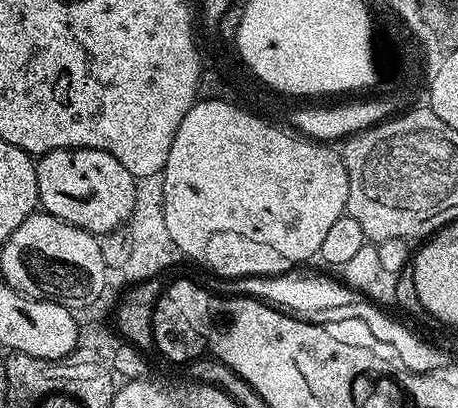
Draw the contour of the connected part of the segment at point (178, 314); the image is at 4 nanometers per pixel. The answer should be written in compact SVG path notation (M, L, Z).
M191 280L168 283L155 299L153 310L153 345L167 360L186 365L202 357L209 348L209 329L213 324L213 299L199 284Z

